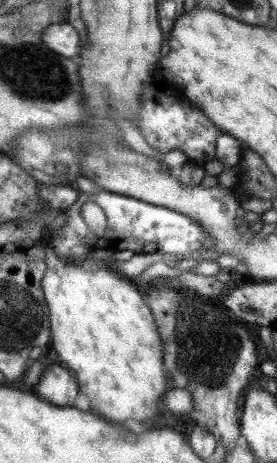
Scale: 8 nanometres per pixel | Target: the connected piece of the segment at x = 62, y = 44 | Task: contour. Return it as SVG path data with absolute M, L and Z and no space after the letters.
M52 22L42 32L42 40L56 54L76 62L79 62L80 53L84 50L78 32L70 23Z

